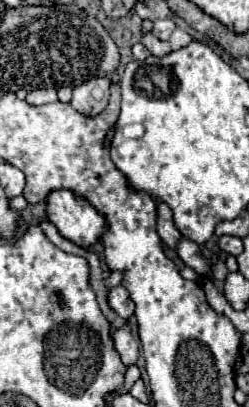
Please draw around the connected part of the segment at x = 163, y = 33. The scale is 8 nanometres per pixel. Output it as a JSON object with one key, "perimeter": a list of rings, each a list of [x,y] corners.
{"perimeter":[[[165,18],[165,20],[155,20],[153,22],[153,30],[151,34],[155,34],[159,40],[169,40],[171,32],[175,30],[175,24],[171,18]]]}

